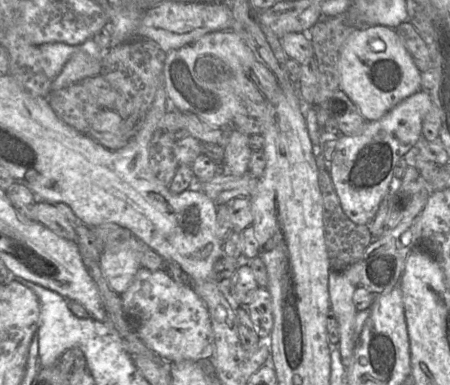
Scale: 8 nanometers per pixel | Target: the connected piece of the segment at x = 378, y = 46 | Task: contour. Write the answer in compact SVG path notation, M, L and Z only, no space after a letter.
M365 26L343 44L338 60L339 89L357 106L366 121L378 120L408 96L421 89L421 72L400 41L395 29Z

